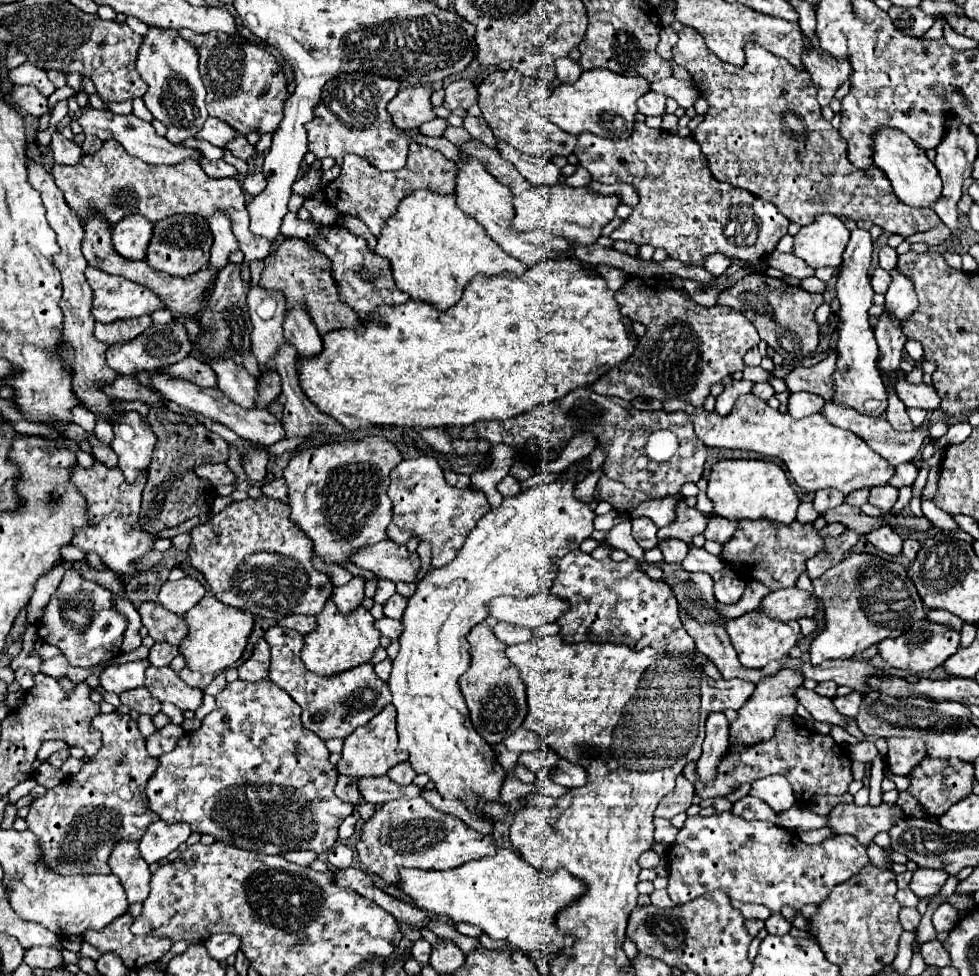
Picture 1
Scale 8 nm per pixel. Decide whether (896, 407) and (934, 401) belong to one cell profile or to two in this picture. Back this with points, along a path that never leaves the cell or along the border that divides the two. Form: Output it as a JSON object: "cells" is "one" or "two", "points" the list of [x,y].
{"cells":"two","points":[[888,380],[890,383],[890,387],[894,387],[896,395],[901,399],[901,402],[903,402],[903,404],[905,404],[905,406],[908,409]]}

